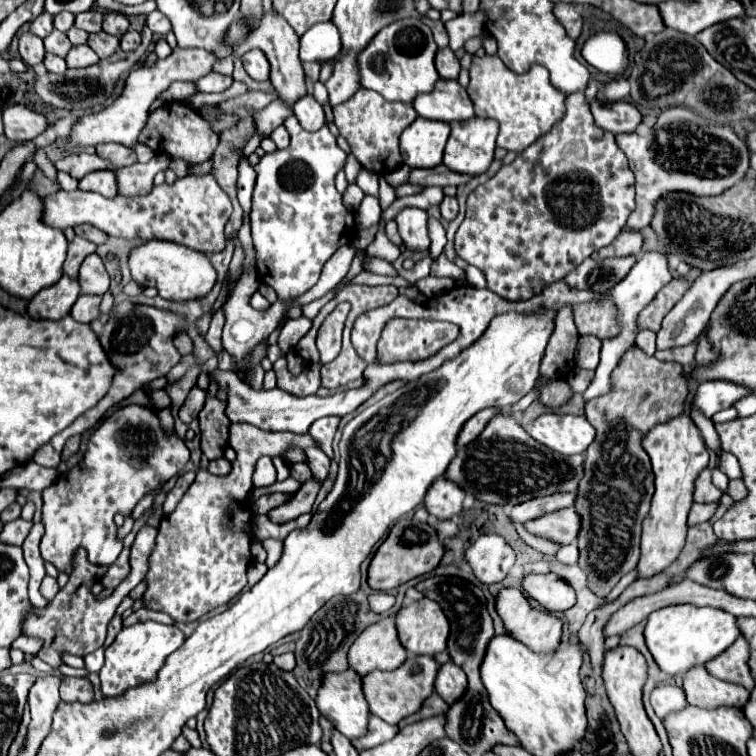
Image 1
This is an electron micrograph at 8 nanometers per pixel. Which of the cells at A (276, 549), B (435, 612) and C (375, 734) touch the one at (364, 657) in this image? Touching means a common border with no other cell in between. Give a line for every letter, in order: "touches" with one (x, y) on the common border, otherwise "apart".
A: apart
B: touches (398, 636)
C: apart

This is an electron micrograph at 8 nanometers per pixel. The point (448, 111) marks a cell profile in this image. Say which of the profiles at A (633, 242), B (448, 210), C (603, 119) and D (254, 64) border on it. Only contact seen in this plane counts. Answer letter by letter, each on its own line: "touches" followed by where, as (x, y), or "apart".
A: apart
B: apart
C: apart
D: apart

